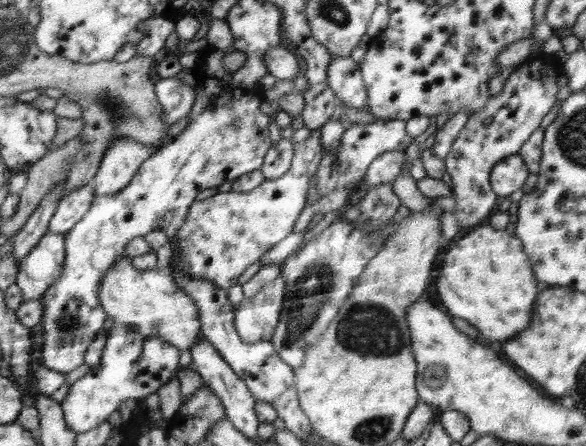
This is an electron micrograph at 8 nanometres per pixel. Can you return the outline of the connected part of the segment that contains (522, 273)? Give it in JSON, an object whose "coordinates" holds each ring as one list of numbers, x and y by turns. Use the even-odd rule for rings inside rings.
{"coordinates":[[489,223,481,224,479,228,473,228,471,232,463,233,454,239,448,247,445,249,443,256,442,265,437,272,437,293,441,297,443,304,447,307,450,315,459,318,465,318,470,324,473,324,480,334,487,338,487,340,497,340,497,342,507,342,511,340,515,334,523,332,531,320,533,320,533,304,535,304,535,298,540,294,539,288,537,288,537,277,535,270,532,268,532,263,529,260,528,253,524,251,523,241,519,240,514,233,508,232,507,230,499,230,493,228]]}

